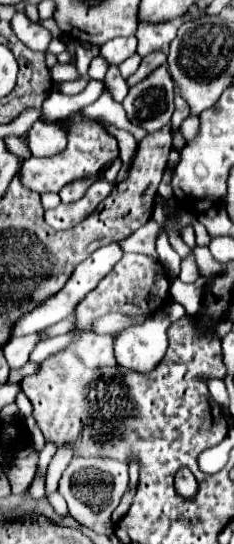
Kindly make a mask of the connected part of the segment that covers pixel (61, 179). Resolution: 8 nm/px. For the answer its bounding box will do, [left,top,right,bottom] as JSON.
[21,111,119,193]

